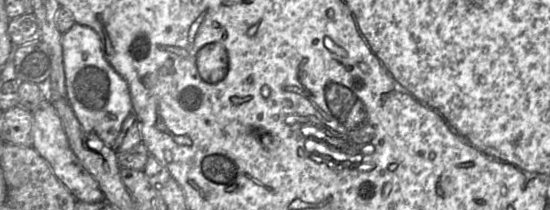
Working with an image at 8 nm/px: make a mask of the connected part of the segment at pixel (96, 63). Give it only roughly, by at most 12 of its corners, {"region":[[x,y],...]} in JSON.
{"region":[[92,28],[61,43],[67,100],[112,148],[133,111],[128,83]]}

